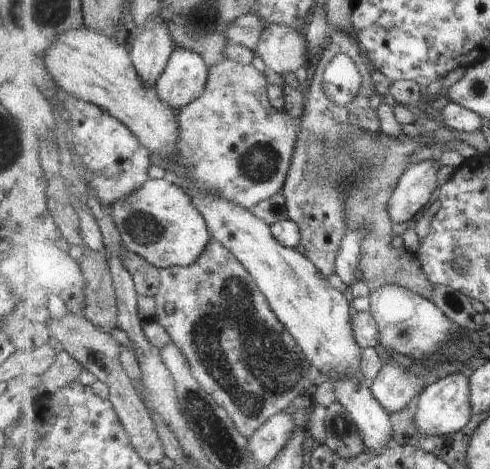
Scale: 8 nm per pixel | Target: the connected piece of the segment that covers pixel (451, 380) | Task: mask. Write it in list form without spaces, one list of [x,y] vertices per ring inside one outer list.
[[[461,371],[439,379],[419,395],[420,410],[416,419],[421,432],[451,434],[459,432],[473,421],[472,383],[470,373]]]

